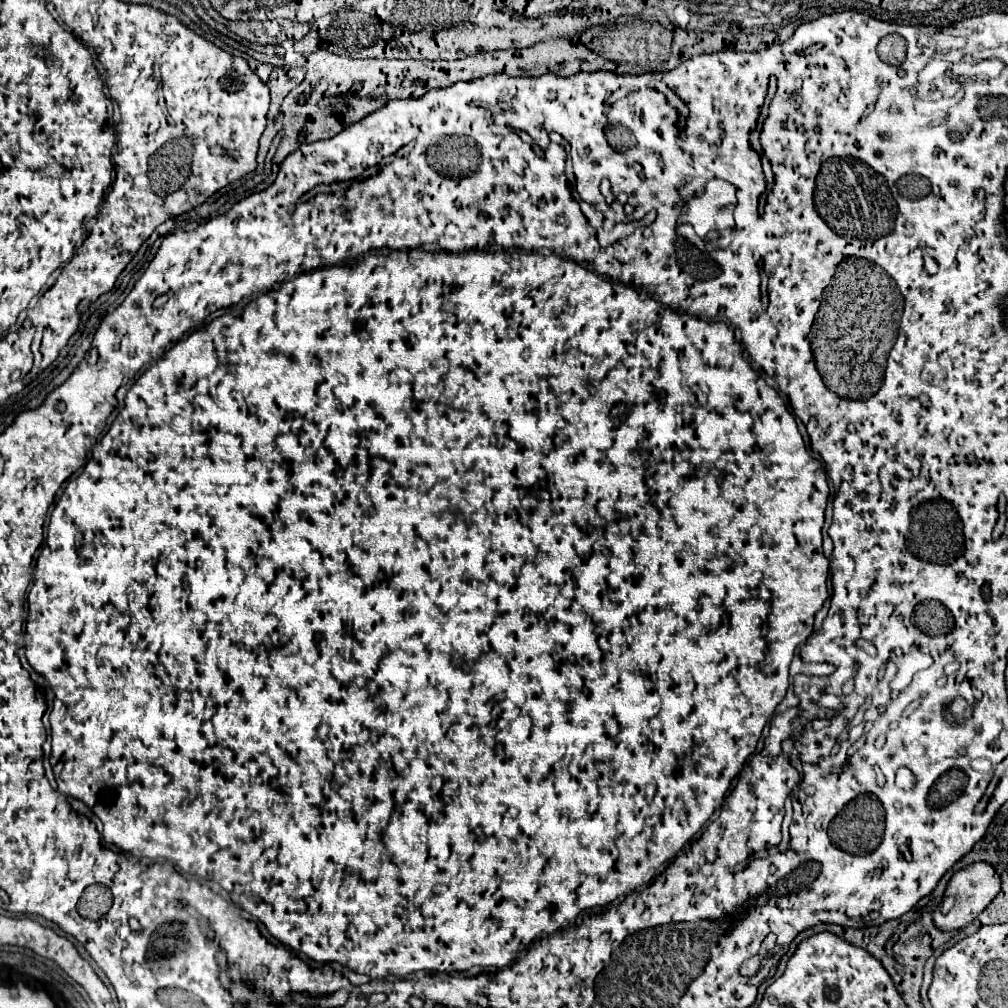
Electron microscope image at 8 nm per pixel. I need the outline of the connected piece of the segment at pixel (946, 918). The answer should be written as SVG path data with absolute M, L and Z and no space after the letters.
M978 861L978 863L972 863L960 871L956 871L944 891L944 897L954 897L954 905L950 909L948 915L942 915L940 911L936 911L932 915L932 921L934 925L940 929L940 931L956 931L956 929L962 929L966 927L970 921L974 921L988 905L990 901L998 895L1000 891L1000 877L998 873L992 869L992 865L984 863L984 861Z

